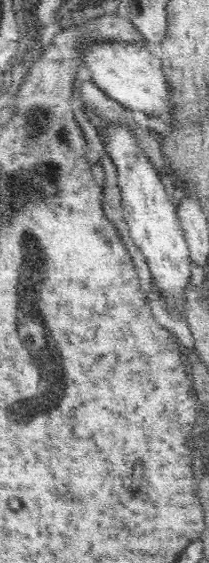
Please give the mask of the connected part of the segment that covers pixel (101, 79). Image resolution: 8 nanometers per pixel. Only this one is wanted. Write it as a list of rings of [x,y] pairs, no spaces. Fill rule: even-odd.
[[[144,39],[130,42],[93,42],[83,46],[82,65],[90,74],[91,80],[109,97],[122,104],[125,109],[139,110],[147,116],[167,118],[173,110],[169,99],[169,85],[159,55],[143,53]]]

